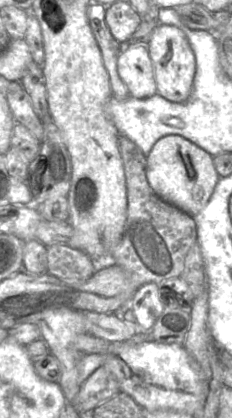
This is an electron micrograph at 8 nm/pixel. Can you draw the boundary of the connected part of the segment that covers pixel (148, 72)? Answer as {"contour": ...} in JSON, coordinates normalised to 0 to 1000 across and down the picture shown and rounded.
{"contour":[[[642,100],[530,112],[509,172],[565,230],[621,237],[681,222]]]}

